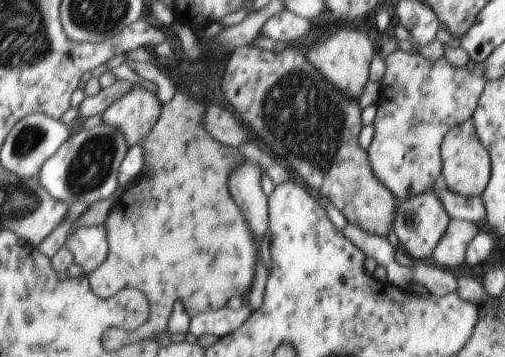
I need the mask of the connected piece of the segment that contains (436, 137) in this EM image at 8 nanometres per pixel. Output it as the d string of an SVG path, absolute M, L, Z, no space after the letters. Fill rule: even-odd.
M397 50L385 57L385 74L380 83L380 99L376 103L377 113L373 121L374 136L369 149L369 160L373 172L390 188L390 193L398 201L432 192L436 179L442 175L444 165L441 148L445 136L458 124L469 120L477 111L482 92L485 91L484 77L470 73L466 67L454 67L446 61L446 56L436 63L425 59L421 54Z

